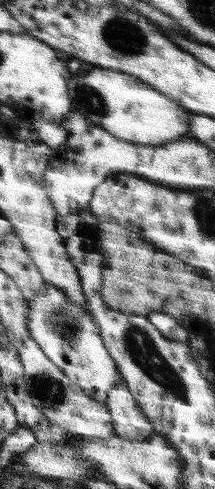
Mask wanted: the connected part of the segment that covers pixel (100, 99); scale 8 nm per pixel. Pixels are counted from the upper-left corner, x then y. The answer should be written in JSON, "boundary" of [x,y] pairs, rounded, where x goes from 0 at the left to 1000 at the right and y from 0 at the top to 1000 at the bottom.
{"boundary":[[[442,139],[316,164],[335,221],[516,276],[637,294],[753,297],[851,280],[888,225],[684,170],[558,143]]]}

